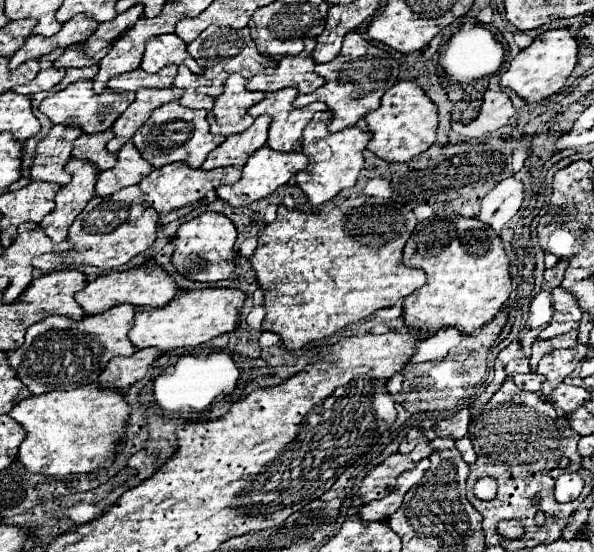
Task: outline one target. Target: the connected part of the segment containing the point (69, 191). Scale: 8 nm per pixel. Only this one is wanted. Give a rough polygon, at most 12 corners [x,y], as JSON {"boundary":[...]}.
{"boundary":[[71,159],[73,175],[55,197],[43,231],[61,243],[95,197],[99,167]]}

